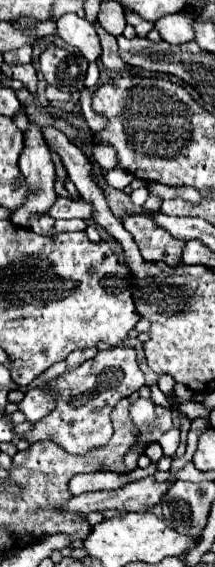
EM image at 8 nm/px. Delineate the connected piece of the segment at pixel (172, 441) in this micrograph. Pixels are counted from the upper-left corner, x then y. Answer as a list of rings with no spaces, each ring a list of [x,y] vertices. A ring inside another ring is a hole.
[[[172,428],[172,430],[164,432],[162,438],[158,440],[158,444],[162,446],[162,450],[164,450],[166,456],[174,456],[174,452],[176,452],[176,448],[180,444],[180,430],[178,428]]]

